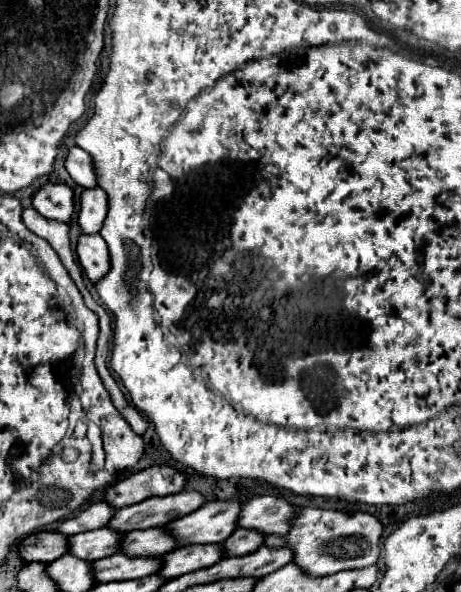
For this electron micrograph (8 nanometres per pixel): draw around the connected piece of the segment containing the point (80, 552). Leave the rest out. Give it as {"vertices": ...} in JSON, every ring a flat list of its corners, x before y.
{"vertices":[[109,527,77,533,69,537,69,553,85,561,97,561,101,557,119,553,121,545,117,545,117,541,121,541,123,535,125,533,113,533]]}

